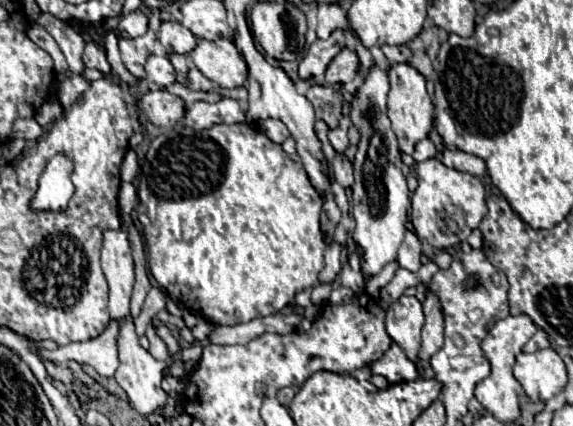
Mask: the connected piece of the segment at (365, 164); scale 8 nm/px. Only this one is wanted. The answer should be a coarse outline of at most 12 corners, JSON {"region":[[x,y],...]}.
{"region":[[373,65],[351,99],[353,239],[363,273],[397,259],[409,189]]}

